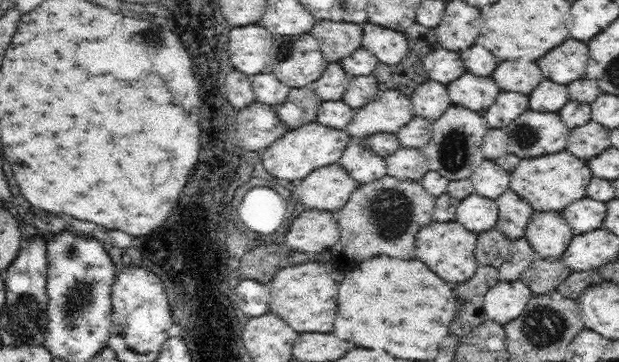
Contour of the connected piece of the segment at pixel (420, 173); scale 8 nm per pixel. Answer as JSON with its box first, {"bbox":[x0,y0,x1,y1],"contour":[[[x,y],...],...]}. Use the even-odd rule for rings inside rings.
{"bbox":[385,147,430,180],"contour":[[[400,147],[385,158],[387,174],[398,180],[418,180],[430,171],[427,158],[422,149]]]}

